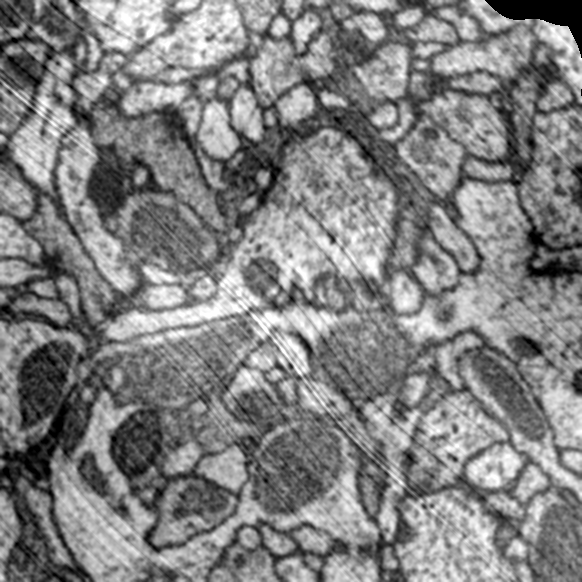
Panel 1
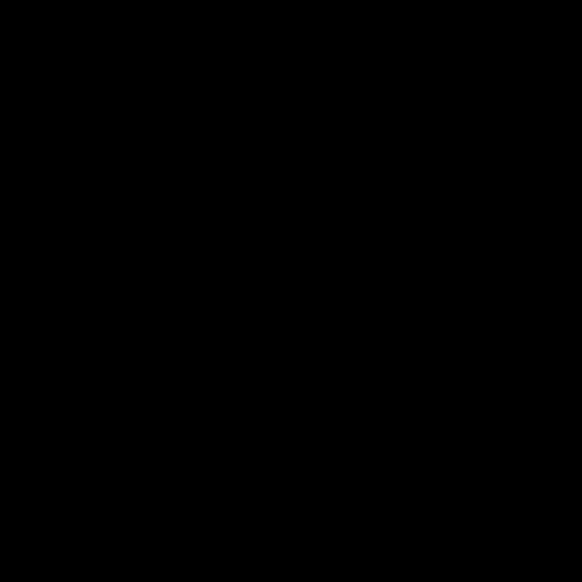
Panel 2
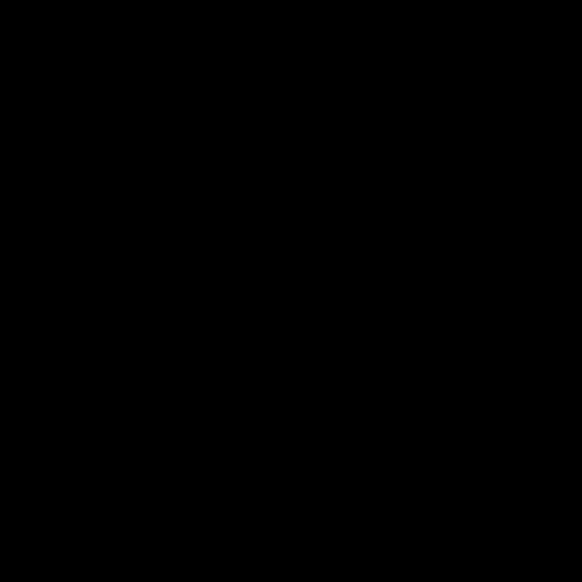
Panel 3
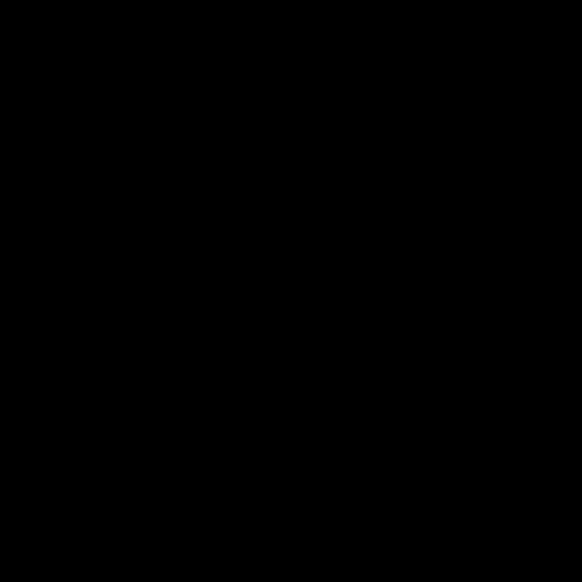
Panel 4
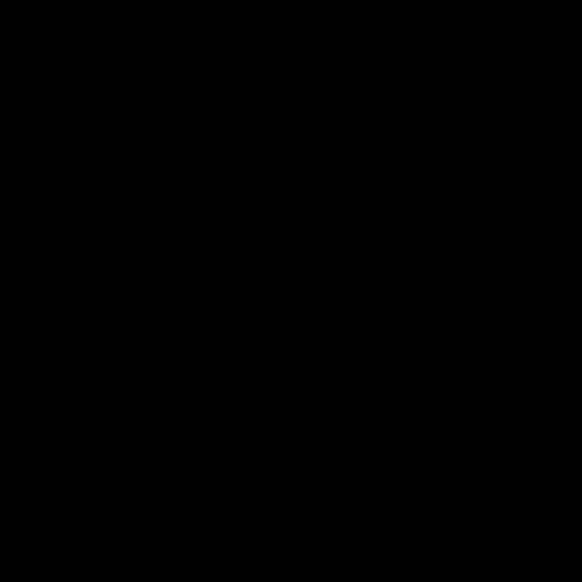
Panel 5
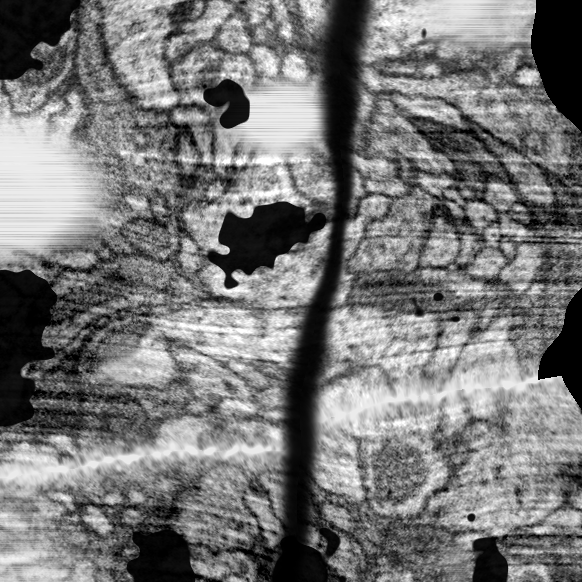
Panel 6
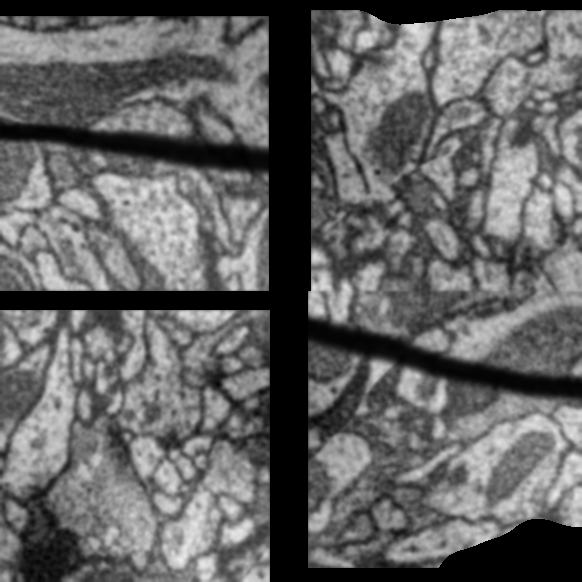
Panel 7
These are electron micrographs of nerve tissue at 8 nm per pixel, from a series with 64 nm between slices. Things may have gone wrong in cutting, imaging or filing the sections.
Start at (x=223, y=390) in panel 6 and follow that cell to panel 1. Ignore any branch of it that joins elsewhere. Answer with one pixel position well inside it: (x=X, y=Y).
(x=310, y=395)

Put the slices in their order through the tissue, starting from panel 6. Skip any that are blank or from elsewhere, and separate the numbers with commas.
6, 7, 1

